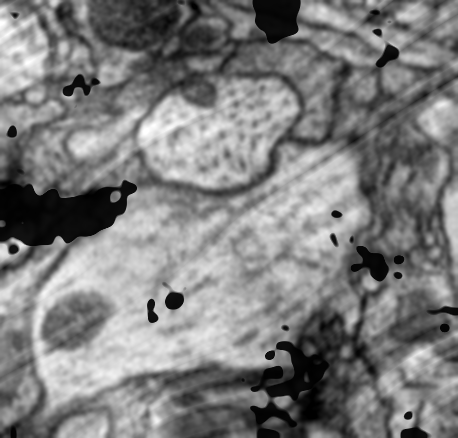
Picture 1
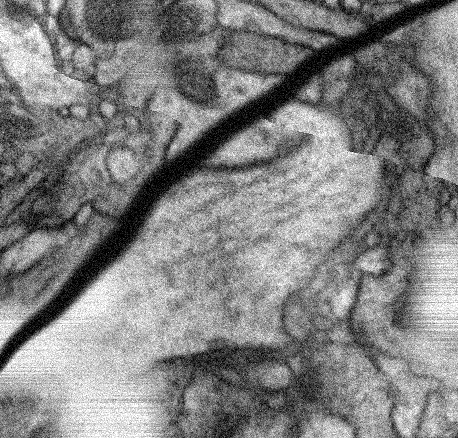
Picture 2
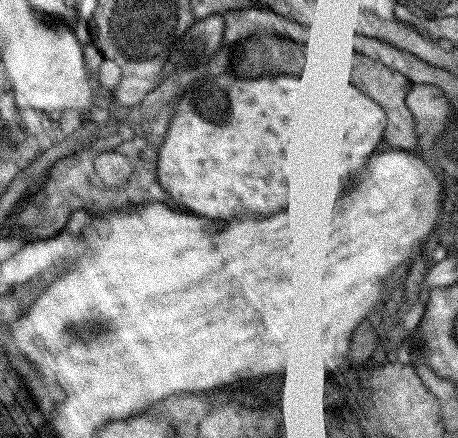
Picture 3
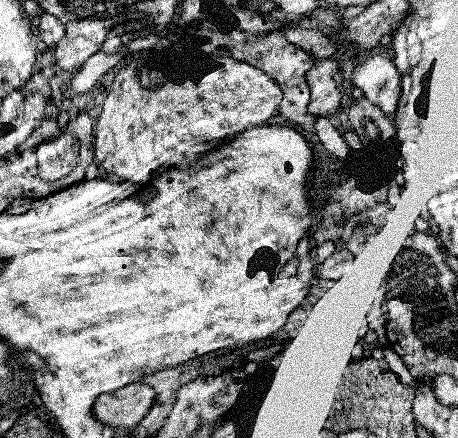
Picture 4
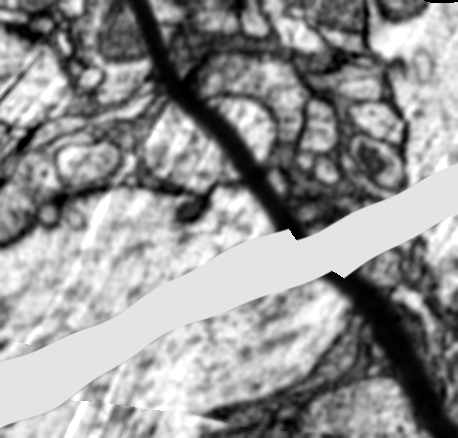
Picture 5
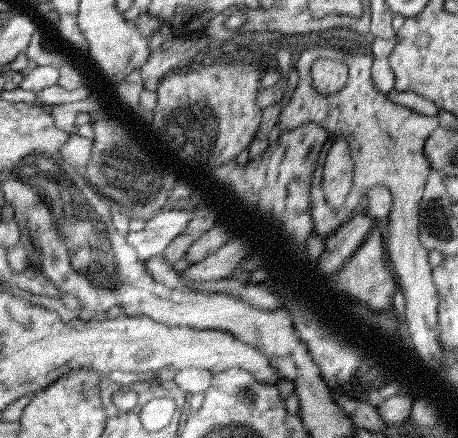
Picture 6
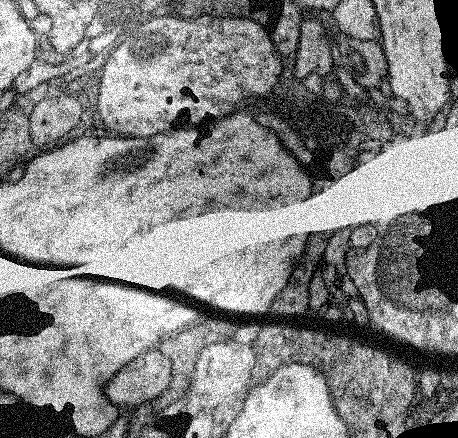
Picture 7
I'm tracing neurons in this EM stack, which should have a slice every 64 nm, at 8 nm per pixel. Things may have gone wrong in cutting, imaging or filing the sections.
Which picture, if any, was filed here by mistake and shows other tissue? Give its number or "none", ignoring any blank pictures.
6

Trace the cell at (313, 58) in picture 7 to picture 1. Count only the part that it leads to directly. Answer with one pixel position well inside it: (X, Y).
(363, 84)

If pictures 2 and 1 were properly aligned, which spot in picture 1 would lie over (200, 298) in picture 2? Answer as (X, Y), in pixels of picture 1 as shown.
(203, 323)

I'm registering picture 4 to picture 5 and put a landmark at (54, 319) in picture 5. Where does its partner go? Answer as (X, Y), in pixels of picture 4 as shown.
(50, 283)

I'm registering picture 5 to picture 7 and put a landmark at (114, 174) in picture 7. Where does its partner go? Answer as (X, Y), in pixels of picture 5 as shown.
(158, 227)

